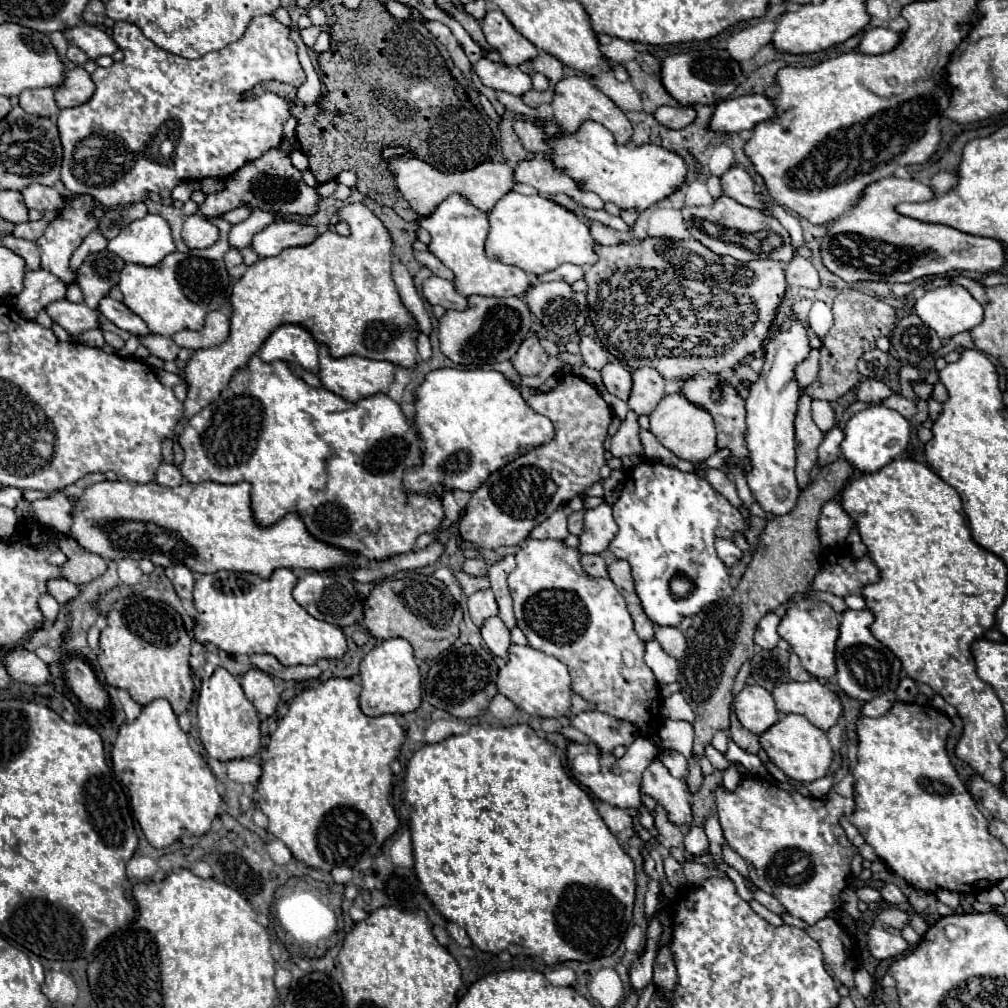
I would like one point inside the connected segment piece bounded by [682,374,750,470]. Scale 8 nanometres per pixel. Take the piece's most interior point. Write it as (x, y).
(719, 398)

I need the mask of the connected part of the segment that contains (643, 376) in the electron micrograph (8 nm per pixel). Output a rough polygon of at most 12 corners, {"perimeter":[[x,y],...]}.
{"perimeter":[[654,368],[632,372],[628,406],[652,414],[664,398],[664,378]]}

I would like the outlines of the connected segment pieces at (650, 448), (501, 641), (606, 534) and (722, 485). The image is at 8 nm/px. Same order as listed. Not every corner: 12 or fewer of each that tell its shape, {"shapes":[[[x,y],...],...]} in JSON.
{"shapes":[[[640,428],[644,456],[676,466],[698,472],[698,462],[688,462],[664,448],[650,430]],[[498,616],[482,626],[482,638],[494,656],[506,658],[512,640]],[[612,506],[586,510],[582,554],[602,554],[618,526]],[[718,468],[700,472],[714,490],[740,508],[736,484]]]}

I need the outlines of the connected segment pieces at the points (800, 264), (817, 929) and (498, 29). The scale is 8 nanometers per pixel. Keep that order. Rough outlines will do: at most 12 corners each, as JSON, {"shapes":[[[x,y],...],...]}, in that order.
{"shapes":[[[808,258],[786,264],[790,286],[820,288],[818,270]],[[781,915],[806,930],[824,954],[824,964],[854,988],[852,940],[832,918],[812,926]],[[490,10],[482,32],[504,64],[538,56],[500,10]]]}

